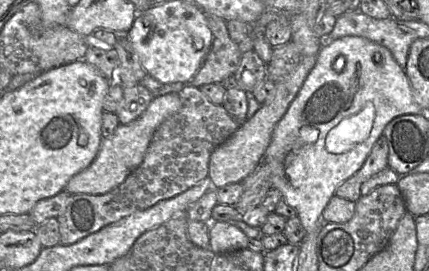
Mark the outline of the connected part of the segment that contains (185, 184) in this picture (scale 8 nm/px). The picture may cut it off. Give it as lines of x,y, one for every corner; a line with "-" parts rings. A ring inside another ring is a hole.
186,86
178,93
180,109
166,118
155,130
142,163
113,190
105,194
74,194
59,221
60,245
71,245
101,228
117,222
132,213
147,209
161,200
172,198
208,176
209,159
213,151
224,143
238,128
222,105
216,105
198,87

